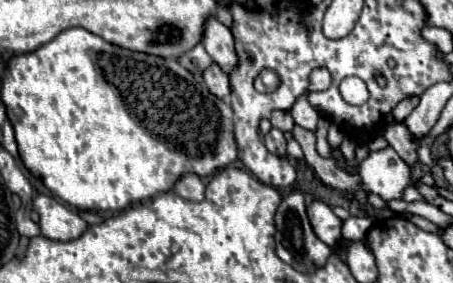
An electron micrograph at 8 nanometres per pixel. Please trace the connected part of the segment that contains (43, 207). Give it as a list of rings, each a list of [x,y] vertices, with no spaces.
[[[37,195],[33,201],[33,209],[39,215],[41,235],[47,239],[71,241],[87,229],[87,223],[79,217],[77,211],[69,209],[51,195]]]

